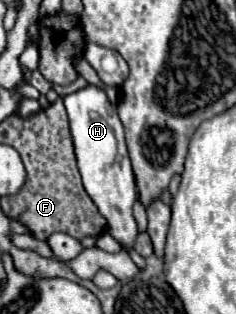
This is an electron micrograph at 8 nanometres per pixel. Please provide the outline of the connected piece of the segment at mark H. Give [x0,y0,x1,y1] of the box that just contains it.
[63,84,139,252]

